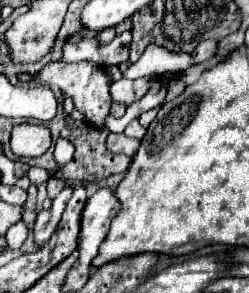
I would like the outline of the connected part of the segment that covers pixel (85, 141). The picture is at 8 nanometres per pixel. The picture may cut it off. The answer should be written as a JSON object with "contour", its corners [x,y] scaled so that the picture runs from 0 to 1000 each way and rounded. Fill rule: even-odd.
{"contour":[[[241,331],[233,345],[241,345],[241,365],[233,365],[225,399],[217,399],[201,420],[177,420],[177,427],[209,447],[209,491],[193,515],[173,526],[169,536],[145,536],[145,543],[96,543],[96,536],[88,536],[84,543],[68,543],[68,549],[88,546],[88,556],[104,556],[104,563],[177,570],[177,577],[193,577],[193,590],[201,590],[209,604],[249,611],[249,618],[265,618],[265,625],[281,625],[281,631],[297,631],[297,625],[378,625],[378,618],[426,611],[426,604],[442,604],[442,597],[498,590],[498,584],[514,577],[514,563],[522,563],[522,536],[514,536],[514,529],[474,529],[474,522],[450,522],[450,515],[426,509],[426,468],[434,468],[442,447],[434,447],[434,440],[394,440],[394,433],[378,433],[378,427],[345,427],[345,420],[329,420],[329,413],[297,413],[297,406],[289,406],[281,392],[265,392],[257,372],[249,372],[249,345],[257,345],[257,338]],[[241,468],[289,481],[289,495],[305,502],[297,543],[289,543],[281,556],[265,556],[265,563],[233,563],[213,536],[225,481],[233,481]]]}

